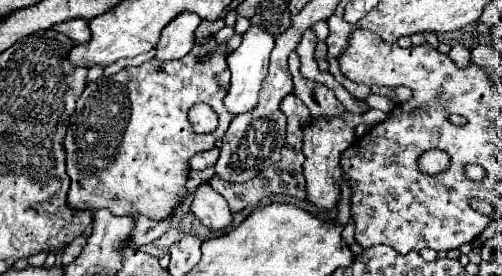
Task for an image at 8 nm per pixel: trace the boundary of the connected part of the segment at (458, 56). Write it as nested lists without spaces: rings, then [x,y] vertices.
[[[455,45],[455,47],[451,49],[449,57],[451,57],[459,67],[465,67],[465,65],[469,65],[469,61],[471,61],[471,51],[469,51],[467,47],[463,47],[463,45]]]

